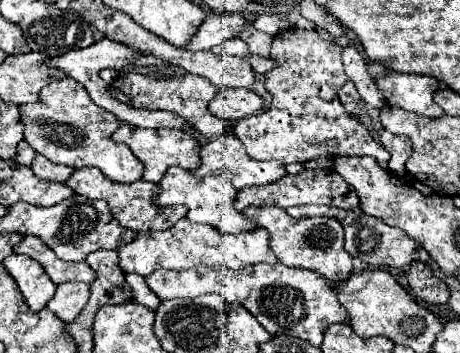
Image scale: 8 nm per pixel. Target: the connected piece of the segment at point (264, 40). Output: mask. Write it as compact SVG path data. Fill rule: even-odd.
M249 20L249 26L245 26L245 30L239 34L239 38L249 46L249 52L251 52L251 54L257 54L257 56L263 56L263 58L269 56L273 36L267 34L267 32L255 30L253 20Z

